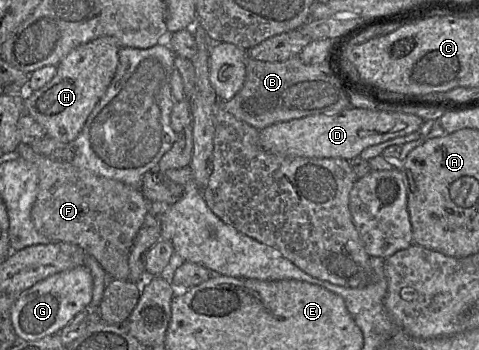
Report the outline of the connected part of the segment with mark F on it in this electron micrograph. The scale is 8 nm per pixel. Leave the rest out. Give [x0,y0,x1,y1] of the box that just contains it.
[16,144,149,280]

